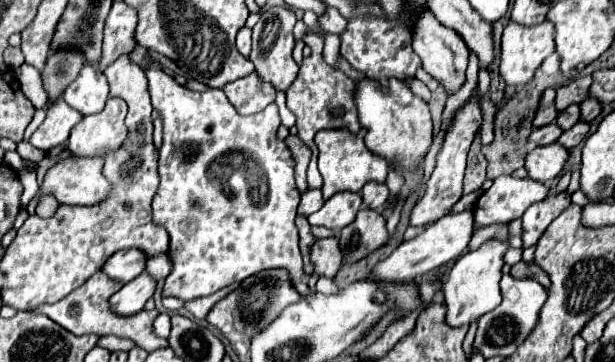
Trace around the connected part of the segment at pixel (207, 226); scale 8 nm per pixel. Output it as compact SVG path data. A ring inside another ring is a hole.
M144 51L144 59L148 61L144 73L148 77L152 107L160 113L164 123L164 143L160 147L158 163L160 185L152 199L152 221L170 235L168 257L172 261L172 271L164 281L162 297L176 297L186 303L272 267L288 269L300 295L310 295L306 283L300 283L304 271L298 229L294 223L300 193L294 183L292 155L286 143L276 139L280 127L278 107L270 103L256 115L240 115L222 89L208 89L204 93L190 91L188 87L178 85L174 77L166 75L162 65L152 59L148 51Z

